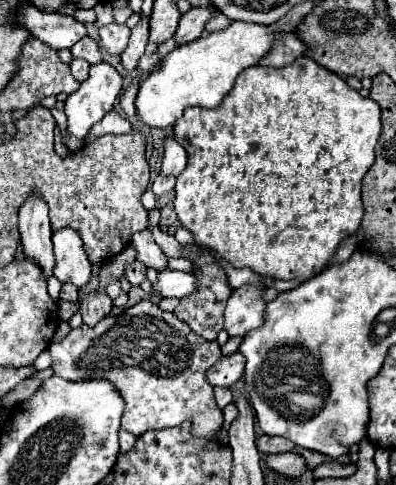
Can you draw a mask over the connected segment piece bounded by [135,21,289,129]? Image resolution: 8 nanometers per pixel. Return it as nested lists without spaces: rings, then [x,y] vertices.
[[[233,21],[223,31],[213,31],[207,37],[199,37],[193,43],[175,47],[159,69],[151,71],[137,93],[137,113],[149,127],[171,127],[187,107],[217,107],[231,91],[235,77],[251,65],[259,65],[263,55],[275,47],[275,39],[281,33],[289,33],[285,23],[271,27],[259,27],[257,23]]]

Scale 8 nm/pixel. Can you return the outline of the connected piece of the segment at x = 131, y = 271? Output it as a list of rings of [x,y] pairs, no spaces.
[[[133,261],[133,263],[129,263],[127,267],[125,267],[125,279],[131,283],[131,285],[139,285],[143,279],[145,279],[145,271],[147,271],[147,267],[143,267],[143,263],[139,263],[139,261]]]

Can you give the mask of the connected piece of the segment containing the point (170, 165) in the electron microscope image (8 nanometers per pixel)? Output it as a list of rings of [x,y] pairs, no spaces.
[[[175,137],[165,139],[165,155],[163,155],[163,165],[161,165],[161,175],[171,175],[177,177],[185,169],[187,163],[187,153],[183,147],[175,141]]]

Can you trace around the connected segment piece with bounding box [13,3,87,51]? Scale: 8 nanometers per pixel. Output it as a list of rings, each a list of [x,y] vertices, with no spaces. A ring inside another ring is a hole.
[[[31,3],[19,5],[15,11],[15,25],[23,25],[33,37],[41,39],[51,49],[71,49],[79,39],[87,37],[87,29],[83,23],[73,17],[39,11]]]

